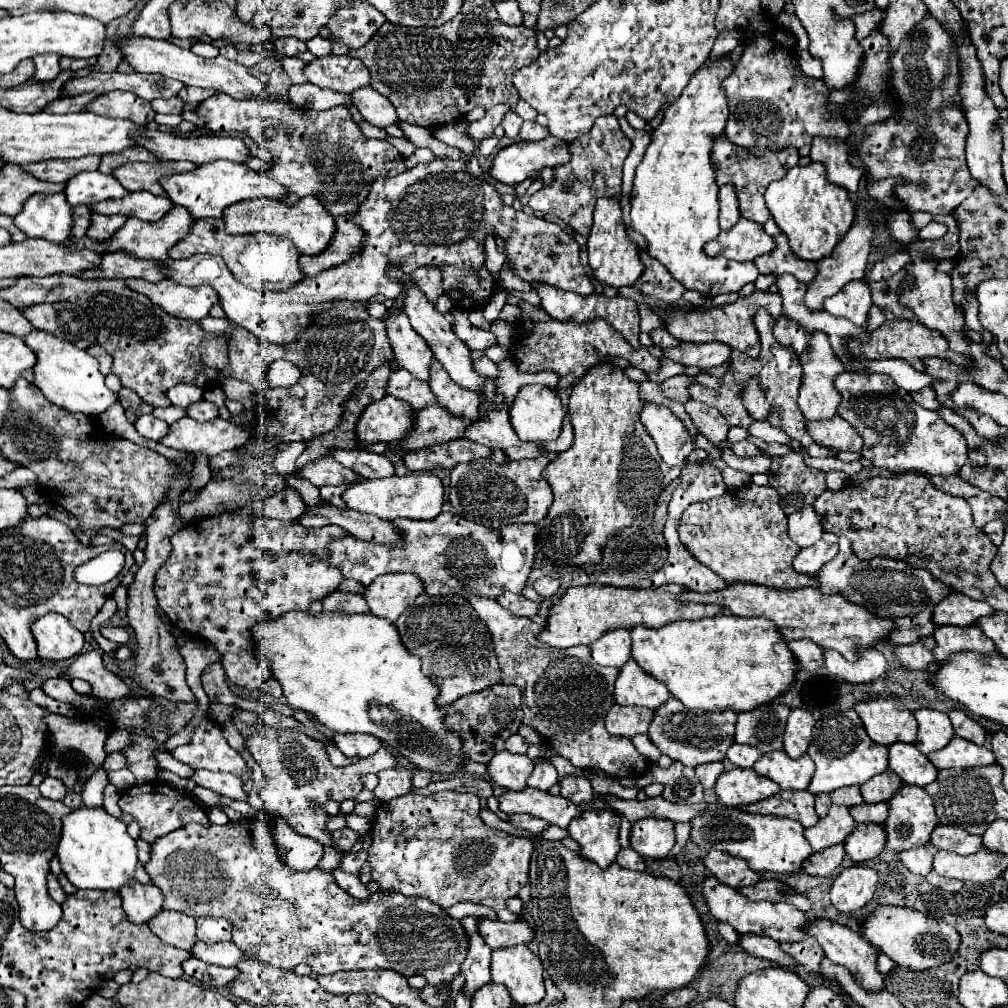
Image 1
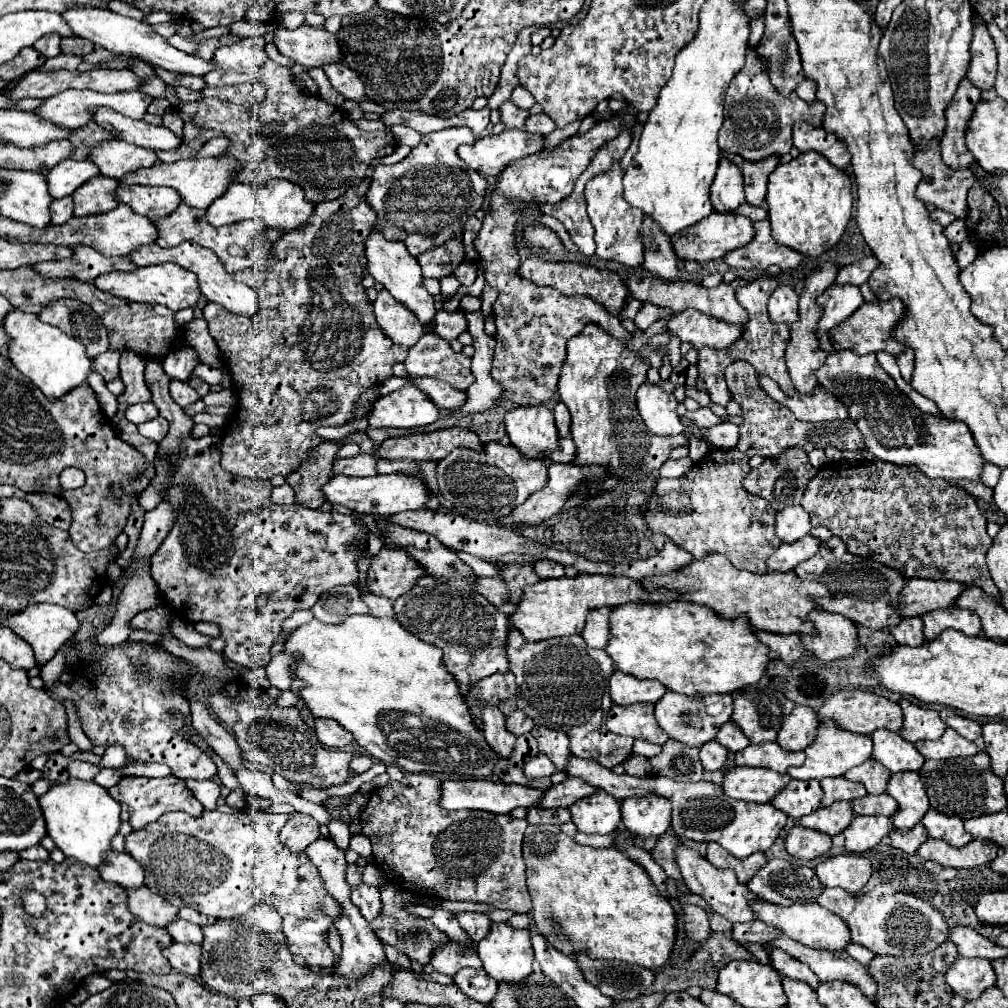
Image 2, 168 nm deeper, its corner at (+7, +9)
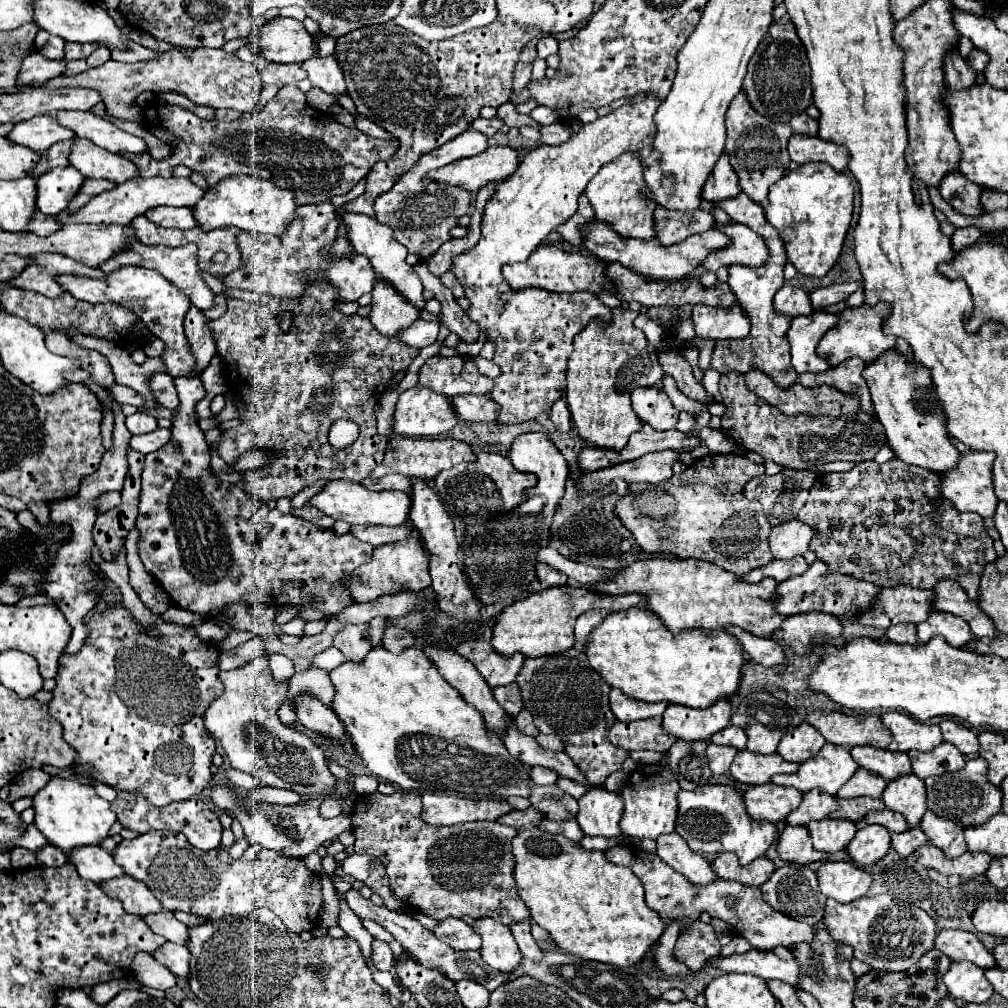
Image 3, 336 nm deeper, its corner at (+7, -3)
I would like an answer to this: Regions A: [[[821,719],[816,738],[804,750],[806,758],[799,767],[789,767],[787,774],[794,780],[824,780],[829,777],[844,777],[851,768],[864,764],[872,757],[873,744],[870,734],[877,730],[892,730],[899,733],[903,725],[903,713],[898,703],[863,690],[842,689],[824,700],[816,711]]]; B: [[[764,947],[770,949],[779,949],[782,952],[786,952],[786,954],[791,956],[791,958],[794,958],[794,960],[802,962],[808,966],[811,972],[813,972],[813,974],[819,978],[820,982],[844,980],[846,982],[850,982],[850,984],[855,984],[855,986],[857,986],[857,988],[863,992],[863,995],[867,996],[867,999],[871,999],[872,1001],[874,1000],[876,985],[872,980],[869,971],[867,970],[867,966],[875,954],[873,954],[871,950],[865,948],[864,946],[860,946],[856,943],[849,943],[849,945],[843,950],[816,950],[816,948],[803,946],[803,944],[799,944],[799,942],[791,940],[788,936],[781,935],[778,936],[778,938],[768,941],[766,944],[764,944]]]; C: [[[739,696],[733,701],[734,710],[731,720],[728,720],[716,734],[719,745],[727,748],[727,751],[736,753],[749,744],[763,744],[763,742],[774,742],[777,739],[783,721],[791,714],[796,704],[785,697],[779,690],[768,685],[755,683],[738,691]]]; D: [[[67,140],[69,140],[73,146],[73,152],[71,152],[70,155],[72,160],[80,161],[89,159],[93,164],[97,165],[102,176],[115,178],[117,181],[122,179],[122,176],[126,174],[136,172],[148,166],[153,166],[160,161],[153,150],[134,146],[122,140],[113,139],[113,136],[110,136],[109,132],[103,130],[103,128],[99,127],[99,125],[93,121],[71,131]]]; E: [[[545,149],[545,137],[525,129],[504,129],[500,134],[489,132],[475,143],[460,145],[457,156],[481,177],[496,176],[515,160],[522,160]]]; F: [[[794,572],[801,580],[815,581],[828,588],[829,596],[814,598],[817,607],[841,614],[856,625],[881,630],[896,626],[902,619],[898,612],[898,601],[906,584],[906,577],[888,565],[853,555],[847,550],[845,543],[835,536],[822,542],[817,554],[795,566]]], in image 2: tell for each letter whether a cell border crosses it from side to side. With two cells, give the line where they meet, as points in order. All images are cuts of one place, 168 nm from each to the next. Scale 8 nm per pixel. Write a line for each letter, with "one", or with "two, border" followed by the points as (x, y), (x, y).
A: two, border (821, 720), (830, 719), (839, 728), (869, 735)
B: two, border (845, 949), (850, 955), (866, 966)
C: two, border (731, 719), (741, 731), (750, 743)
D: two, border (114, 139), (96, 142), (89, 149), (88, 158)
E: one
F: one

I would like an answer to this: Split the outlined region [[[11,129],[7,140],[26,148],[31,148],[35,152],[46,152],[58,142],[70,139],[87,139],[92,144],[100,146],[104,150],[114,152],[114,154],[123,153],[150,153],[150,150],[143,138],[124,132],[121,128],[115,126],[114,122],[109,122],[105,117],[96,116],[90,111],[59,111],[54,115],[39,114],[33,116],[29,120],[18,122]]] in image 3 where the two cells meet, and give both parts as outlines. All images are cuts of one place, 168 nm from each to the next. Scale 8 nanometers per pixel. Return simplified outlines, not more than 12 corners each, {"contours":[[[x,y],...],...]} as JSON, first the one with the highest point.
{"contours":[[[90,111],[56,120],[104,150],[150,153],[143,138]],[[39,114],[14,126],[7,140],[44,153],[76,139],[55,114]]]}

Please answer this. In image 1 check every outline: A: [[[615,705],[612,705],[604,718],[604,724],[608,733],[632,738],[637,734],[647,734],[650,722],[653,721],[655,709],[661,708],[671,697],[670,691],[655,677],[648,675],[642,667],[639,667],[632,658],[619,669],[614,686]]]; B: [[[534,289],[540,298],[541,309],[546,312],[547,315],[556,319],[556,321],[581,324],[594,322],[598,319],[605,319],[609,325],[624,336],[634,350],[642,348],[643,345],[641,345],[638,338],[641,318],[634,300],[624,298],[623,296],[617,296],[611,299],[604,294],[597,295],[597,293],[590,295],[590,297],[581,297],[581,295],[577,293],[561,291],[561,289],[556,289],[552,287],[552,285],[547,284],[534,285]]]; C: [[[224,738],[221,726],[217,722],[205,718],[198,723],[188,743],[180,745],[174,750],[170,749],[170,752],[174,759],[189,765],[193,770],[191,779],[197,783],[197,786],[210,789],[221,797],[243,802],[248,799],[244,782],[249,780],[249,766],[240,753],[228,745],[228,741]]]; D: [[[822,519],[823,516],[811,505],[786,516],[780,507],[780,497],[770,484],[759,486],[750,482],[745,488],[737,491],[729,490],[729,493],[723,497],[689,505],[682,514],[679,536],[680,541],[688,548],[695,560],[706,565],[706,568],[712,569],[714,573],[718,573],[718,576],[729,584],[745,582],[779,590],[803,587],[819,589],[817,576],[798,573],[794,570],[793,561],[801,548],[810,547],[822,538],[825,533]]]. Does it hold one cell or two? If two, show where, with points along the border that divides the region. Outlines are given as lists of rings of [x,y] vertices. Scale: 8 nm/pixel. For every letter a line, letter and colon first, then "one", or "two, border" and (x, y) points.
A: two, border (615, 704), (638, 705), (654, 710)
B: one
C: two, border (193, 770), (207, 769), (209, 771), (235, 772), (244, 781)
D: two, border (788, 516), (786, 533), (800, 548)

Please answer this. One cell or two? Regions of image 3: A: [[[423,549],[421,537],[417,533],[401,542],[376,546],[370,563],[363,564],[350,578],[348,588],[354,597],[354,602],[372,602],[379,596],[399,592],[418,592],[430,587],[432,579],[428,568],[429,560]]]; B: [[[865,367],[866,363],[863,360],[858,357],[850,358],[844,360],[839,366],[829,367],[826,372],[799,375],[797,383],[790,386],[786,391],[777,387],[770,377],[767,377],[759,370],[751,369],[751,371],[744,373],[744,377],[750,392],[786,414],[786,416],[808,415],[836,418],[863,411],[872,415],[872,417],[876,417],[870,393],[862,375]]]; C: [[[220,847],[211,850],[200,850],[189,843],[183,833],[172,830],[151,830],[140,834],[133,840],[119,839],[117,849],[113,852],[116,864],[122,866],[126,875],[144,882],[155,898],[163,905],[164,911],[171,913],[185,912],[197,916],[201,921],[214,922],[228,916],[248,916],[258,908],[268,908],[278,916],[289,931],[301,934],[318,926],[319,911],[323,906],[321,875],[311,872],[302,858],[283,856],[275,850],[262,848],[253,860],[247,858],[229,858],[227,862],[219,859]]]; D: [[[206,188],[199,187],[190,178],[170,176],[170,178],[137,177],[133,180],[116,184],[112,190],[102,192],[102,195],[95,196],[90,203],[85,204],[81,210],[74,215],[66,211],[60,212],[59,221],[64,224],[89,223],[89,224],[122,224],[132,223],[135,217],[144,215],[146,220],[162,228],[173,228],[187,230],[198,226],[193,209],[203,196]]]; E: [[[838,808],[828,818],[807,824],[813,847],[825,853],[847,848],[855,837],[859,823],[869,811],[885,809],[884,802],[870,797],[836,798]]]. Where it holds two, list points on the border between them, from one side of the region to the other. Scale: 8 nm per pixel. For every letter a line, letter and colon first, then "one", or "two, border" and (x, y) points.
A: one
B: two, border (797, 383), (809, 388), (825, 384), (840, 392), (854, 394), (859, 400), (859, 410)
C: one
D: two, border (192, 209), (186, 206), (155, 205), (150, 207), (144, 214)
E: two, border (829, 817), (851, 819), (858, 824)

